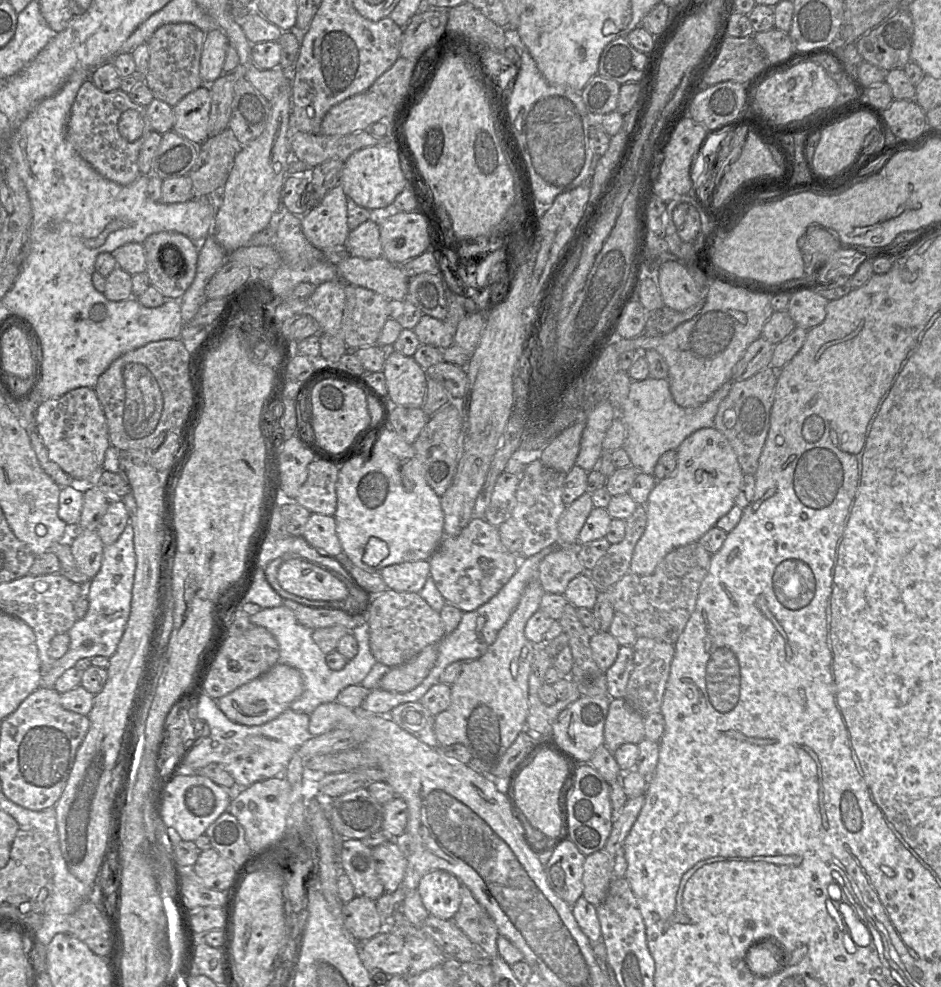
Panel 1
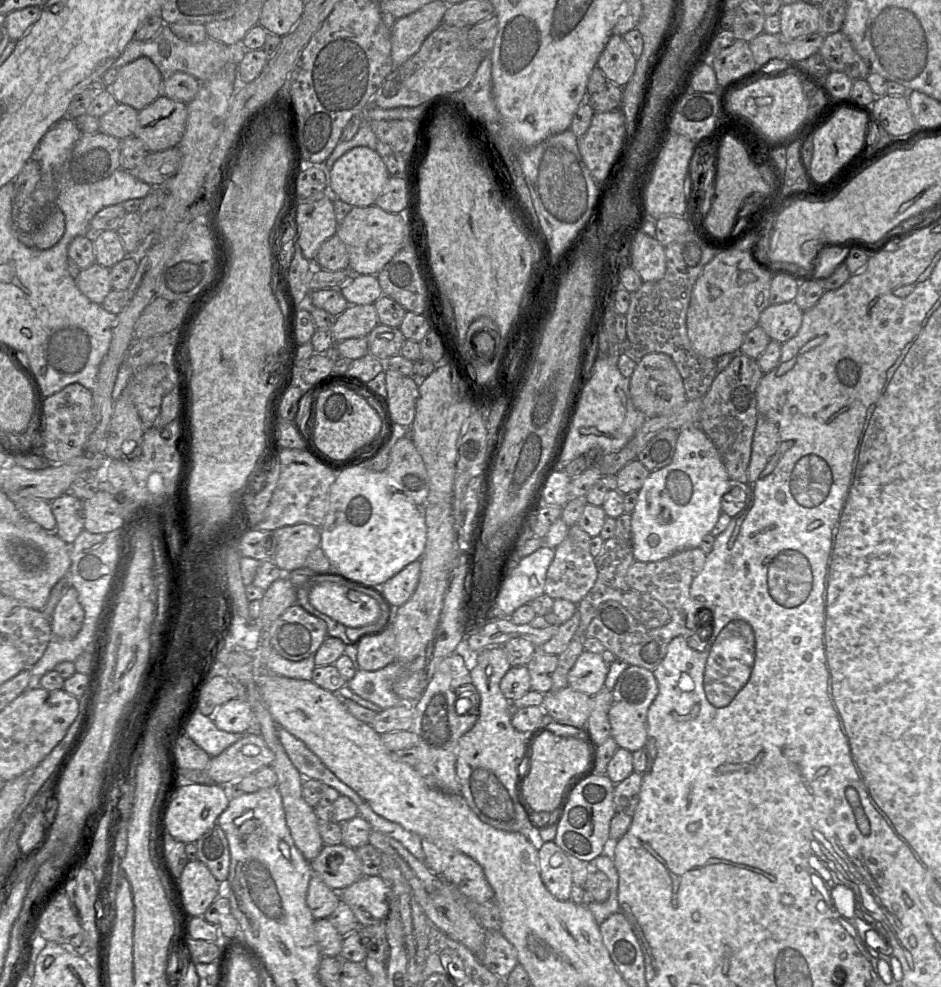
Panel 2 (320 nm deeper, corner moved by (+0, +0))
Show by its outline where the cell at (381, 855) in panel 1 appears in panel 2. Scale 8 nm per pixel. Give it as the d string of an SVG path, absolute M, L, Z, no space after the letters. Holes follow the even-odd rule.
M343 844L324 845L319 855L310 862L310 866L313 874L337 892L364 876L355 849Z

